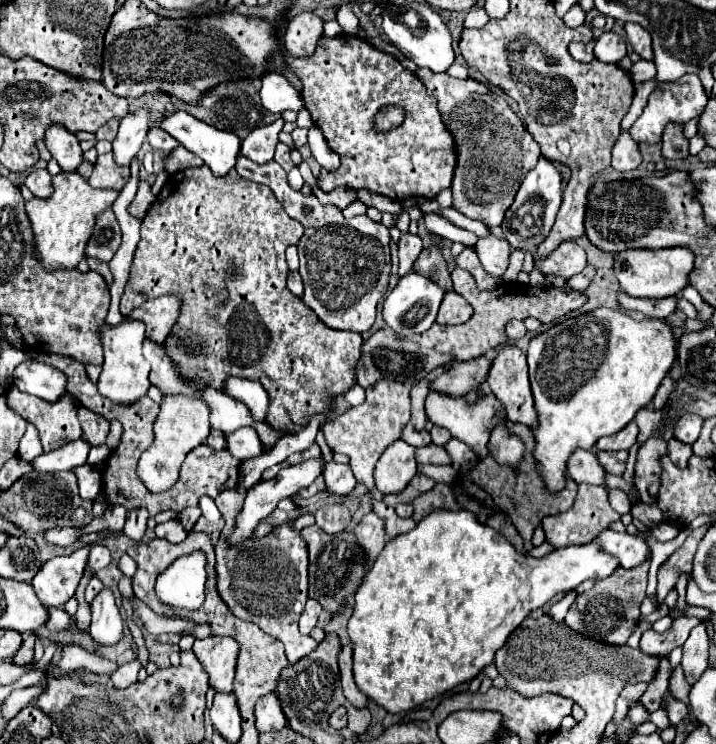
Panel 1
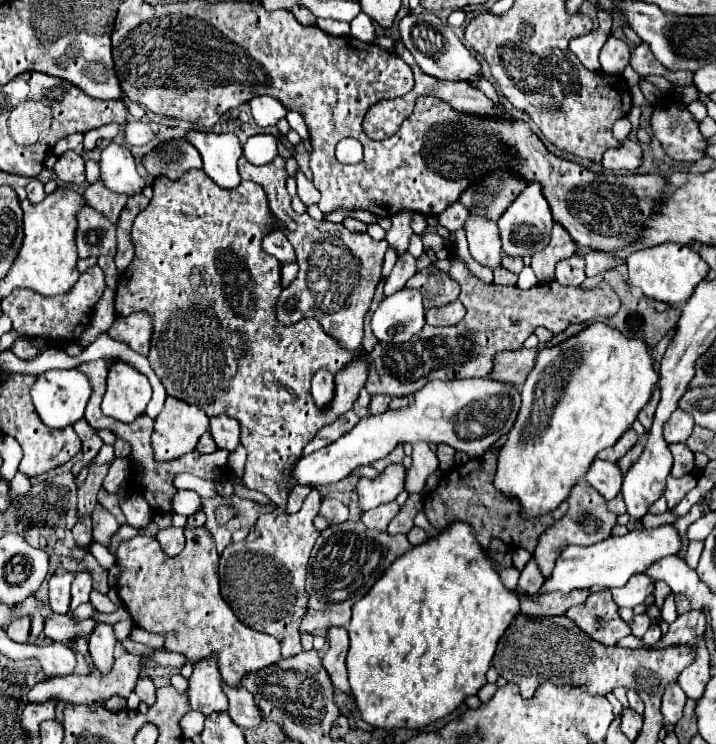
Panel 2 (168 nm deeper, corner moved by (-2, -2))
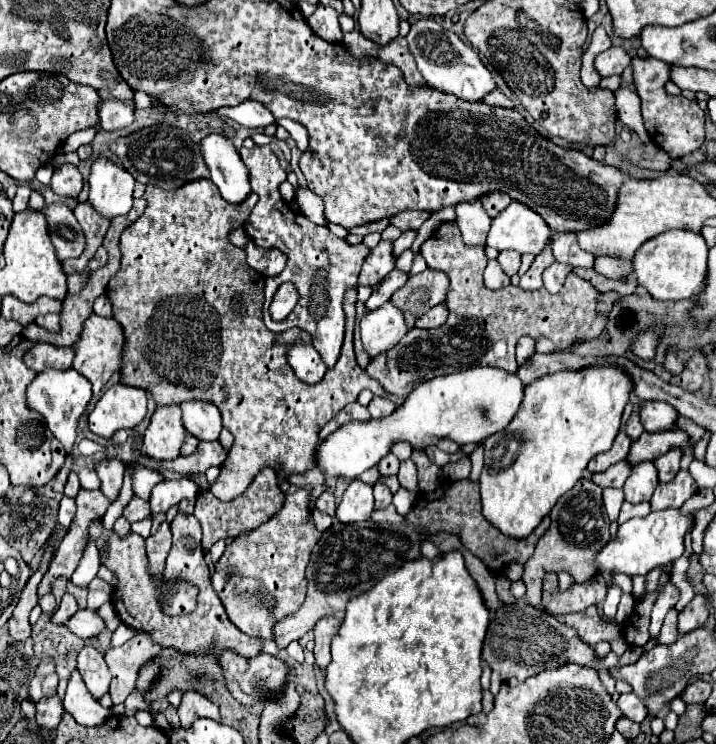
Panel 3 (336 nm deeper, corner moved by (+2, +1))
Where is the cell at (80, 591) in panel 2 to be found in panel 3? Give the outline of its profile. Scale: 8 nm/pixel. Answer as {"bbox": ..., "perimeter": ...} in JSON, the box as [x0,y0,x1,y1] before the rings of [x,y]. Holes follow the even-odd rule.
{"bbox":[51,594,79,626],"perimeter":[[[65,594],[63,600],[61,600],[61,604],[59,604],[59,608],[57,608],[55,614],[51,616],[51,622],[53,622],[55,626],[63,626],[77,610],[79,610],[79,608],[77,608],[75,598],[73,598],[71,594]]]}

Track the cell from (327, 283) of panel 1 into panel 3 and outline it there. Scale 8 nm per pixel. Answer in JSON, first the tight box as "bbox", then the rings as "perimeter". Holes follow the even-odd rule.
{"bbox":[241,146,369,368],"perimeter":[[[255,146],[253,150],[241,148],[241,160],[251,172],[253,192],[259,194],[259,202],[251,210],[249,220],[245,224],[247,236],[259,248],[265,248],[265,250],[277,248],[287,256],[287,264],[283,272],[277,276],[265,278],[265,301],[262,310],[264,324],[273,332],[283,332],[295,326],[305,330],[307,334],[311,334],[311,338],[315,338],[313,346],[319,352],[325,366],[333,368],[339,358],[341,344],[343,344],[343,332],[345,332],[345,314],[341,308],[341,300],[343,300],[345,290],[353,282],[357,282],[361,264],[367,258],[369,248],[365,244],[357,244],[357,246],[347,244],[345,240],[331,234],[329,228],[311,224],[305,216],[295,214],[285,204],[285,200],[279,194],[279,184],[285,180],[285,170],[279,166],[279,160],[269,146]],[[283,282],[291,282],[297,288],[299,300],[297,300],[297,306],[291,310],[291,314],[285,320],[273,322],[269,314],[269,306],[273,302],[277,288]]]}

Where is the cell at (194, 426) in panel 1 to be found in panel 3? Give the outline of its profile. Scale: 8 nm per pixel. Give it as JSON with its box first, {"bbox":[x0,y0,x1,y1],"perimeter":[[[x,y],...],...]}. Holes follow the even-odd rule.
{"bbox":[143,406,185,460],"perimeter":[[[157,406],[145,430],[143,452],[155,460],[173,460],[179,456],[185,434],[179,406]]]}

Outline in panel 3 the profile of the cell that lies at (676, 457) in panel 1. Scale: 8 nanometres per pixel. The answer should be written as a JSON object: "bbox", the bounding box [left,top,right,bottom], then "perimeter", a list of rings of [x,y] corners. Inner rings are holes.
{"bbox":[653,448,681,484],"perimeter":[[[673,448],[667,454],[663,454],[657,460],[653,460],[653,464],[657,468],[659,484],[671,482],[675,478],[675,474],[679,472],[679,460],[681,460],[681,450],[679,448]]]}

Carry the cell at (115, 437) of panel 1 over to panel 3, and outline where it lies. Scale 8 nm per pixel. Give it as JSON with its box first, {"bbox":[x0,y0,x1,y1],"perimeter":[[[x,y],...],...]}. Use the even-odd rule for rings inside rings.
{"bbox":[73,314,125,394],"perimeter":[[[91,314],[87,318],[87,322],[83,322],[83,330],[79,334],[79,340],[73,344],[73,350],[75,350],[73,368],[93,384],[93,394],[99,394],[99,390],[107,384],[111,374],[119,370],[123,344],[125,344],[125,338],[123,338],[123,330],[117,320]]]}

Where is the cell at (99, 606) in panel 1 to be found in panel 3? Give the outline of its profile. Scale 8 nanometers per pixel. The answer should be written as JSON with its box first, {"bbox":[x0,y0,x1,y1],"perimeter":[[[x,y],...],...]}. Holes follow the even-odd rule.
{"bbox":[77,646,111,698],"perimeter":[[[85,646],[77,656],[77,670],[93,698],[101,698],[109,692],[111,672],[107,670],[107,662],[99,650],[93,646]]]}

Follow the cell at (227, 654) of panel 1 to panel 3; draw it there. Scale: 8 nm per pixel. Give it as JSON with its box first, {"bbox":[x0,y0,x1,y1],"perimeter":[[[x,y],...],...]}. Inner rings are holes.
{"bbox":[177,692,219,728],"perimeter":[[[197,692],[183,694],[183,700],[181,700],[177,714],[181,720],[181,728],[191,728],[191,724],[197,718],[219,720],[219,708],[211,700],[207,700],[203,694],[197,694]]]}

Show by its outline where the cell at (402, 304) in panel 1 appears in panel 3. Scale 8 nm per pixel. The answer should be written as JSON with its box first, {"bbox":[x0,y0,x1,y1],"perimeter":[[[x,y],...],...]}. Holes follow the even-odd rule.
{"bbox":[361,302,407,358],"perimeter":[[[385,302],[379,310],[367,312],[361,320],[361,342],[369,358],[385,354],[407,334],[403,314],[391,304]]]}

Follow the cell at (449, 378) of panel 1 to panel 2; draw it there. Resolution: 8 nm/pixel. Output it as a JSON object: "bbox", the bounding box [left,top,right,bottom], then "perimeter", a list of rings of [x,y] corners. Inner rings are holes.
{"bbox":[487,347,537,387],"perimeter":[[[525,347],[517,351],[499,353],[499,357],[493,359],[493,369],[487,377],[511,385],[517,383],[517,387],[521,387],[535,365],[535,353],[537,349],[525,349]]]}

